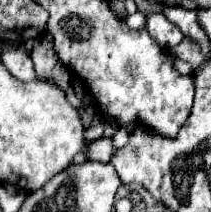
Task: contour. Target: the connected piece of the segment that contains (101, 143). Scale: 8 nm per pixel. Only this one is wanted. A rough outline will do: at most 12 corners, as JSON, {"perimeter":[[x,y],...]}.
{"perimeter":[[101,137],[85,147],[87,161],[109,163],[113,145]]}

